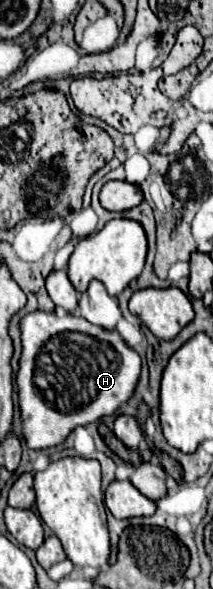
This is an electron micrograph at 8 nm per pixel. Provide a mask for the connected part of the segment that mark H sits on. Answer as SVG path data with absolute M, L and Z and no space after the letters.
M35 311L23 319L21 331L23 331L23 353L19 361L17 385L19 385L19 405L23 419L23 437L29 449L47 449L63 443L77 425L87 425L105 415L113 415L121 407L121 403L125 403L133 395L133 389L141 373L141 359L121 339L117 329L109 331L91 325L83 317L69 313L59 317L57 313Z

